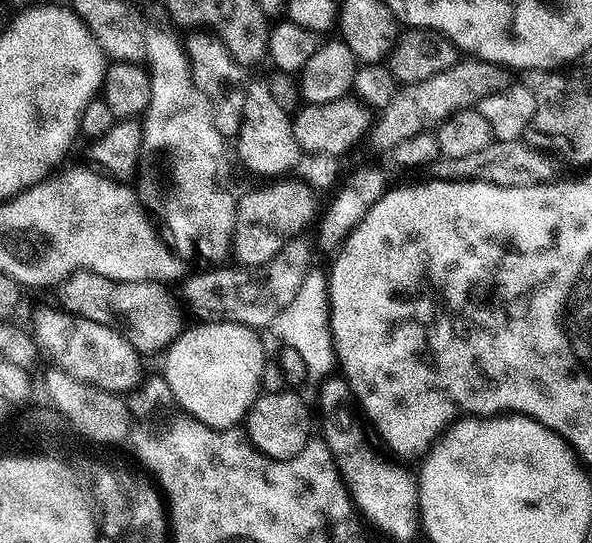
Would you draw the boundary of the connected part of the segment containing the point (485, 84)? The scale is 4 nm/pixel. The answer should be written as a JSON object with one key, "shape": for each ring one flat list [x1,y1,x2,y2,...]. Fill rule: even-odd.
{"shape":[[467,57,441,73,433,73,433,77,425,77,425,81,400,86,399,92,396,90,390,96,391,103,382,104,383,112,380,115,378,112,374,122,376,149,389,153,401,141,417,137,417,133,438,128,439,124,444,123,453,113,478,108,479,102,489,97,489,93,497,93,512,86,511,75,512,72,508,68,500,67,498,63,487,63,483,59]]}

